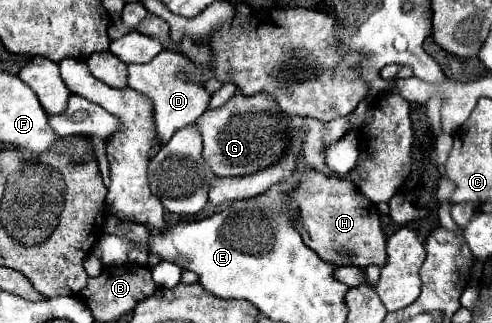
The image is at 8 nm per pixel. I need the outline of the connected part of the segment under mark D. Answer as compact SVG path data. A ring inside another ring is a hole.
M164 49L160 55L156 55L150 63L130 63L128 65L128 87L136 89L138 93L146 95L154 103L154 123L156 123L156 139L158 145L166 145L170 137L186 127L192 125L210 105L212 95L206 91L206 87L198 81L186 79L186 69L188 69L188 57L180 51Z

